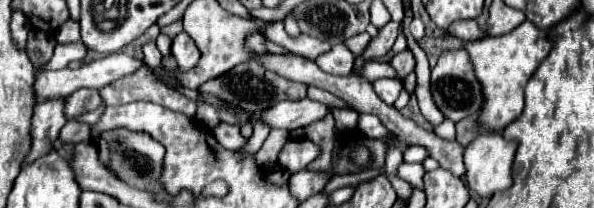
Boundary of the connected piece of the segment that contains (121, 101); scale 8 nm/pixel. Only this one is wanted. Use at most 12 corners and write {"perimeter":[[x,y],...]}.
{"perimeter":[[143,65],[99,89],[105,105],[159,103],[193,117],[197,105]]}

